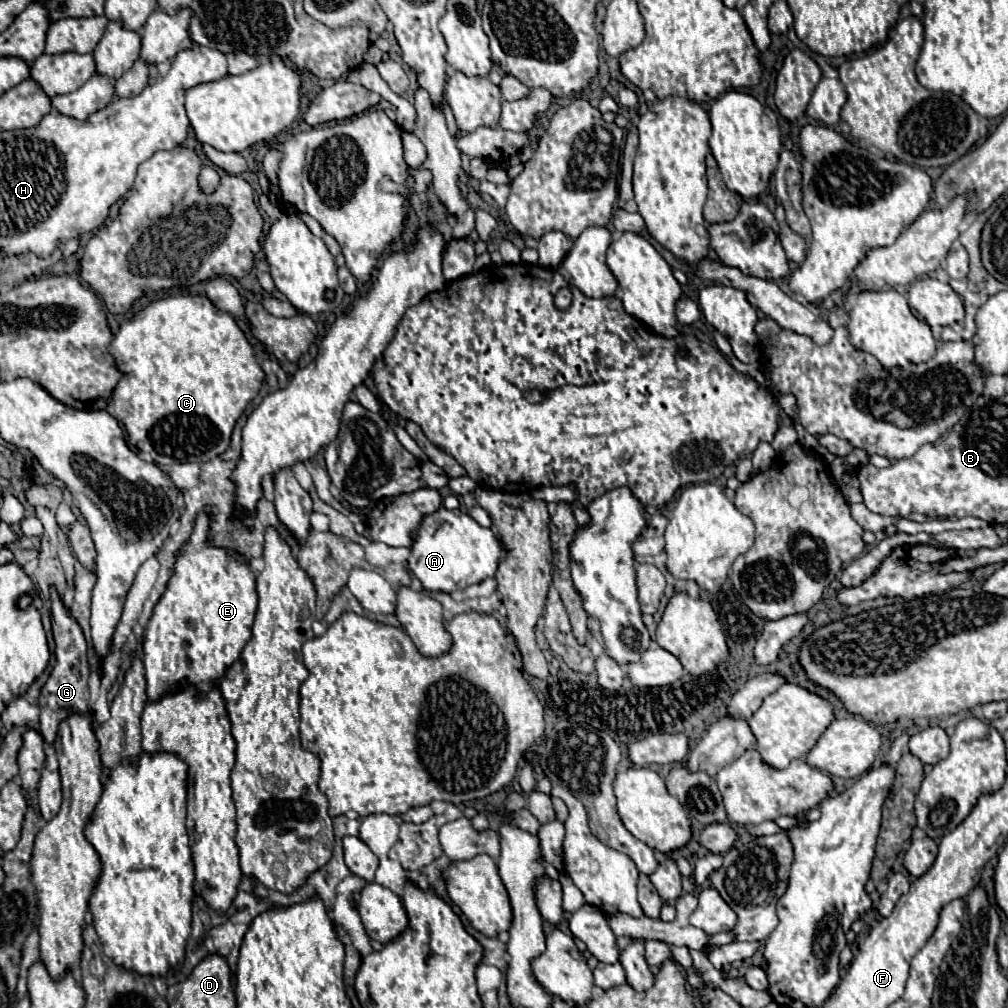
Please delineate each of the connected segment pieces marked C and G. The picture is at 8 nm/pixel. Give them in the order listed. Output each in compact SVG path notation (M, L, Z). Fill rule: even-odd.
M178 295L148 303L120 323L108 353L122 377L106 411L124 425L130 445L140 453L148 453L160 467L184 461L210 461L226 451L238 417L258 395L264 379L254 349L234 317L226 311L218 311L210 299L202 295Z
M50 587L50 601L52 601L52 631L54 631L54 641L56 641L56 665L46 681L46 685L40 691L40 733L48 743L54 743L54 737L58 733L58 723L70 715L70 713L86 713L88 711L88 657L86 657L86 639L82 633L82 627L78 621L68 613L66 605L62 603L56 587Z

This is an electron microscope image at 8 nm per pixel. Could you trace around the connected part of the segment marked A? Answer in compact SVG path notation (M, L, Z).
M440 507L436 513L424 517L418 537L412 545L408 569L422 581L426 591L454 593L474 583L482 583L496 575L500 561L508 555L504 543L492 533L492 529L478 525L468 513L458 509Z

